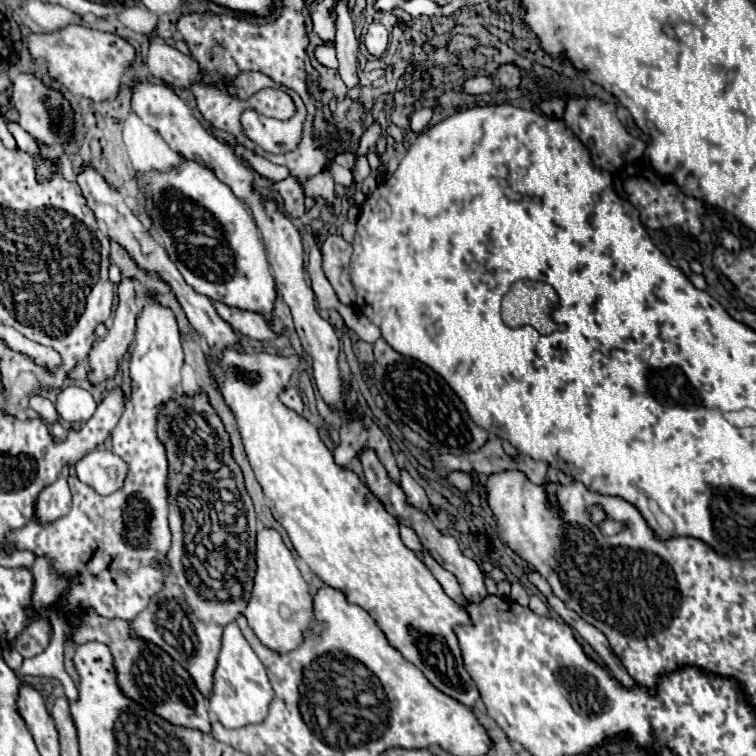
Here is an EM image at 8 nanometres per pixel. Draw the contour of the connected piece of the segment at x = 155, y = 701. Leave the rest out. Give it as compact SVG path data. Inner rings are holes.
M88 608L80 614L78 624L72 628L72 636L74 636L76 644L84 644L84 642L94 640L94 642L104 642L110 648L114 662L116 662L120 688L132 700L140 702L144 708L154 710L164 720L168 720L176 726L196 728L196 730L202 730L206 734L210 732L206 698L196 688L192 676L176 660L172 660L170 654L166 654L160 646L146 642L138 636L132 636L128 620L102 618L92 608Z

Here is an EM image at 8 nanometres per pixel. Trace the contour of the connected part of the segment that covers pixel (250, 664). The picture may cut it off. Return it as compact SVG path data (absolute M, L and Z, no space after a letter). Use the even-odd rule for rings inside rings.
M234 622L224 626L222 648L218 654L218 662L214 670L214 686L208 696L208 702L210 702L210 710L218 716L218 720L226 728L242 728L248 724L262 722L272 702L272 686L268 682L266 670Z

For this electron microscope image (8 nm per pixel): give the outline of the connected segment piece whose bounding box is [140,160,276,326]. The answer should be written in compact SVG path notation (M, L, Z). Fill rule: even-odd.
M182 160L182 164L170 172L146 172L140 176L140 184L150 182L150 210L154 210L154 230L160 242L164 244L168 256L176 262L184 280L210 300L224 302L230 308L250 310L262 314L268 324L274 324L274 302L276 302L276 284L270 272L266 250L258 238L258 228L246 210L246 206L224 186L208 168Z

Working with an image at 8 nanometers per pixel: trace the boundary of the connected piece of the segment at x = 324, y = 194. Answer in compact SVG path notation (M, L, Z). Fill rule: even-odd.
M322 170L320 174L316 174L312 178L300 178L298 182L300 182L306 196L314 196L314 198L320 196L328 202L334 200L334 180L326 170Z

